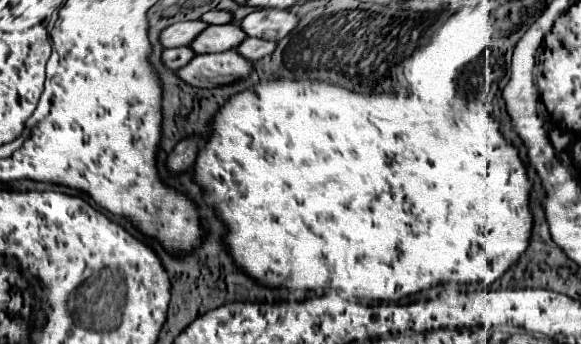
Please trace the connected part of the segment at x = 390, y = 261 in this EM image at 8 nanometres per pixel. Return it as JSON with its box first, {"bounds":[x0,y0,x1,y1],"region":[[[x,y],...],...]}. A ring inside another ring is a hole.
{"bounds":[194,81,532,301],"region":[[[266,81],[250,91],[234,95],[220,109],[214,119],[214,133],[204,145],[204,151],[198,153],[194,179],[206,189],[206,195],[214,201],[216,213],[230,229],[226,243],[234,261],[238,261],[246,273],[258,277],[258,281],[266,281],[270,287],[278,287],[282,283],[290,289],[336,287],[356,297],[398,301],[438,283],[478,281],[490,285],[500,279],[502,273],[524,253],[532,229],[532,215],[528,209],[528,191],[532,183],[526,175],[524,163],[510,141],[500,135],[498,123],[480,101],[472,101],[468,111],[460,111],[458,103],[454,109],[448,109],[434,99],[424,103],[414,97],[400,95],[360,95],[322,81]]]}

